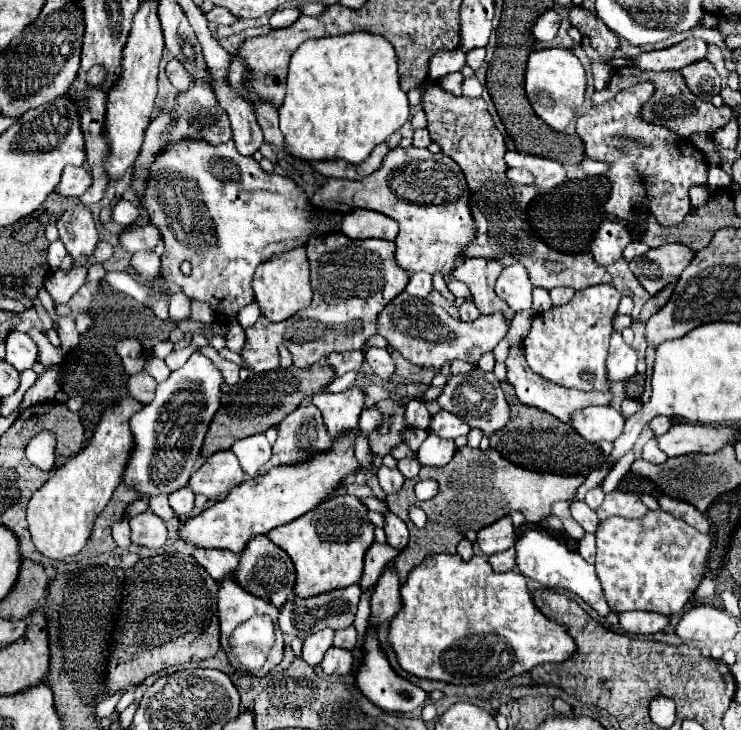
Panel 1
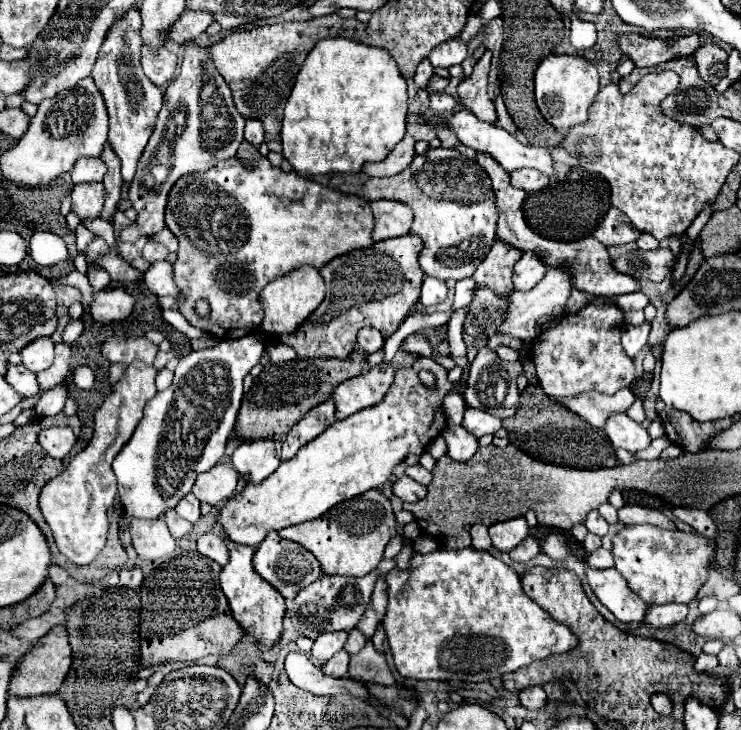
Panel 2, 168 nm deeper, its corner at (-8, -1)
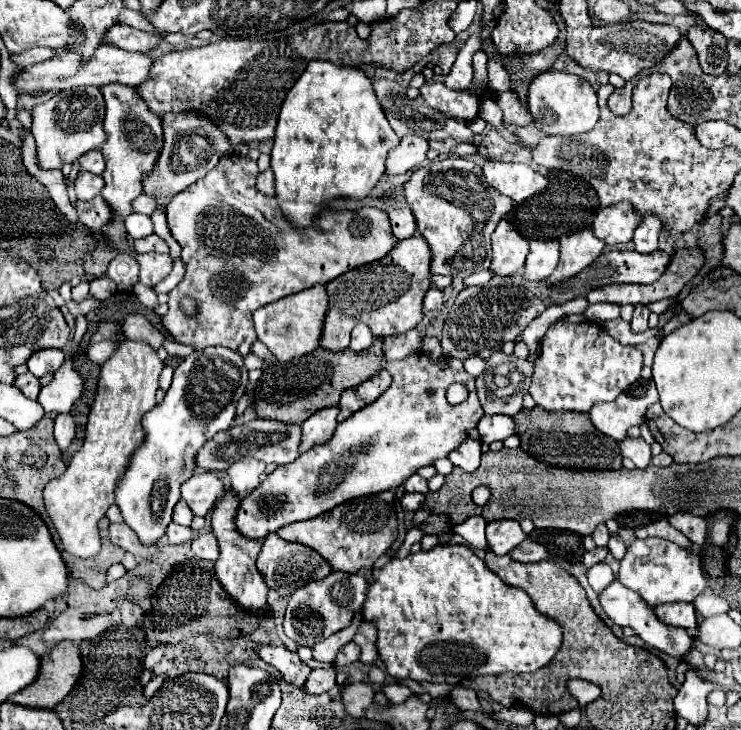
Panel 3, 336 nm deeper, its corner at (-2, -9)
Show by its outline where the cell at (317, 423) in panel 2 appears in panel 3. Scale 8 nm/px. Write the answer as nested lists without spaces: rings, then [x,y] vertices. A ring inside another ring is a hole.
[[[326,407],[326,409],[310,415],[310,419],[306,419],[306,423],[302,423],[300,451],[304,453],[314,445],[320,445],[320,443],[326,443],[328,439],[332,439],[336,425],[338,425],[336,417],[338,417],[338,407]]]

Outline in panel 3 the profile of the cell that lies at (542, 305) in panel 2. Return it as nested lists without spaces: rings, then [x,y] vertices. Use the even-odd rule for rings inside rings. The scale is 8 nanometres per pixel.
[[[590,229],[560,237],[560,263],[552,273],[552,277],[548,277],[548,281],[558,283],[580,273],[584,267],[592,265],[600,257],[604,247],[606,243],[594,237]]]

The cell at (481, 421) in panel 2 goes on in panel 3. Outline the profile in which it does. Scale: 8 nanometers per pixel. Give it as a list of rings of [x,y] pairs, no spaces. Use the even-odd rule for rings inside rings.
[[[484,415],[478,423],[478,431],[484,443],[504,441],[506,437],[516,433],[516,423],[510,415]]]

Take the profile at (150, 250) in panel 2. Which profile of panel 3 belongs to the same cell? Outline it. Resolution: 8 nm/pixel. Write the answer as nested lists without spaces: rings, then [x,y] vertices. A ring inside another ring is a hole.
[[[142,253],[136,259],[140,263],[140,281],[148,287],[156,287],[172,271],[172,257],[168,253]]]

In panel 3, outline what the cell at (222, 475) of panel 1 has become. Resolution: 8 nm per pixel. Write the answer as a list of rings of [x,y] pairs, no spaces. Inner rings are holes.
[[[200,471],[182,485],[182,499],[188,503],[192,513],[200,517],[208,515],[222,495],[224,483],[216,477],[216,473]]]

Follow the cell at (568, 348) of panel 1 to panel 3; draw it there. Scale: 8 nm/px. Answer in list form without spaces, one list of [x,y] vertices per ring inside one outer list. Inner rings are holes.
[[[558,319],[540,341],[530,395],[536,405],[548,411],[588,413],[594,403],[614,401],[626,387],[640,379],[640,371],[642,351],[638,347],[618,343],[596,323],[568,323]]]

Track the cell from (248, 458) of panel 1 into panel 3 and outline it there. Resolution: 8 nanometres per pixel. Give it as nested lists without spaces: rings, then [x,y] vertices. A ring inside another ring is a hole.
[[[242,459],[242,461],[234,463],[228,469],[234,491],[244,493],[246,489],[254,489],[262,481],[264,469],[266,469],[266,463],[256,461],[256,459]]]

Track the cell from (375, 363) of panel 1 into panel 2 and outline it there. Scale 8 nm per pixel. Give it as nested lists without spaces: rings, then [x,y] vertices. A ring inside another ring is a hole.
[[[366,327],[358,333],[358,347],[366,353],[376,353],[384,347],[384,337],[380,335],[380,331]]]

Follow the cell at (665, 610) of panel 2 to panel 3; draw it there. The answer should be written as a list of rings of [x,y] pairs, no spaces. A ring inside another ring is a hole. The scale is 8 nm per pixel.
[[[666,603],[654,607],[656,615],[660,621],[684,629],[694,629],[696,627],[696,613],[692,603]]]

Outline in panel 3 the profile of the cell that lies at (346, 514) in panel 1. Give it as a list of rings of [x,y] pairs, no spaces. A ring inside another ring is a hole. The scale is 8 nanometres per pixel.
[[[394,491],[358,497],[358,499],[340,503],[332,511],[326,511],[314,519],[280,527],[278,535],[286,541],[304,543],[304,545],[316,549],[338,571],[356,573],[362,567],[372,569],[374,561],[380,555],[384,555],[390,549],[390,545],[394,543],[398,531],[396,531],[396,515],[394,515],[392,507],[394,507]]]

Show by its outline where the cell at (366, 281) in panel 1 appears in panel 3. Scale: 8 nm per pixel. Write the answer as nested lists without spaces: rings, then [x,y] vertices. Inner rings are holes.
[[[410,237],[374,263],[362,265],[336,277],[326,285],[330,309],[322,329],[320,345],[332,351],[342,351],[350,343],[350,331],[358,321],[366,323],[376,337],[406,333],[422,321],[422,301],[430,287],[430,247],[422,237]]]

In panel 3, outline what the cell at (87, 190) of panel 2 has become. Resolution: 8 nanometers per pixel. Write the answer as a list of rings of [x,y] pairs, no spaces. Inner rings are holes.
[[[80,171],[74,185],[76,185],[76,197],[80,201],[90,201],[102,191],[104,179],[100,175],[90,175],[90,171]]]

